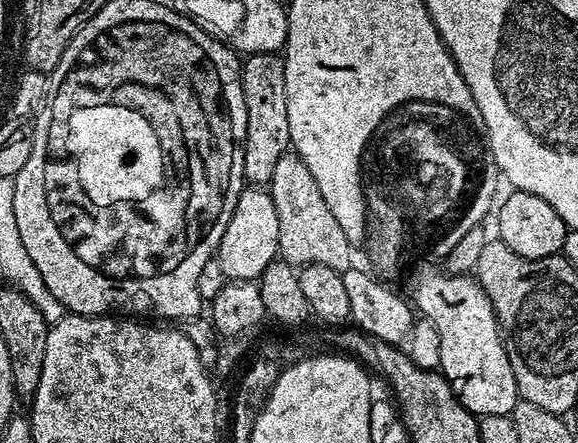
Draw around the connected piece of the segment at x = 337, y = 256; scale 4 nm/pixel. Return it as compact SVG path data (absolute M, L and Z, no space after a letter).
M288 152L277 160L277 169L273 172L269 183L273 208L277 208L277 228L279 229L279 258L288 262L290 266L302 268L309 264L325 264L329 268L338 270L352 269L351 250L353 243L345 236L345 231L341 229L341 224L337 224L333 212L329 212L329 204L325 204L321 192L317 189L317 180L309 173L309 168L305 168L305 160L301 160L299 155Z

